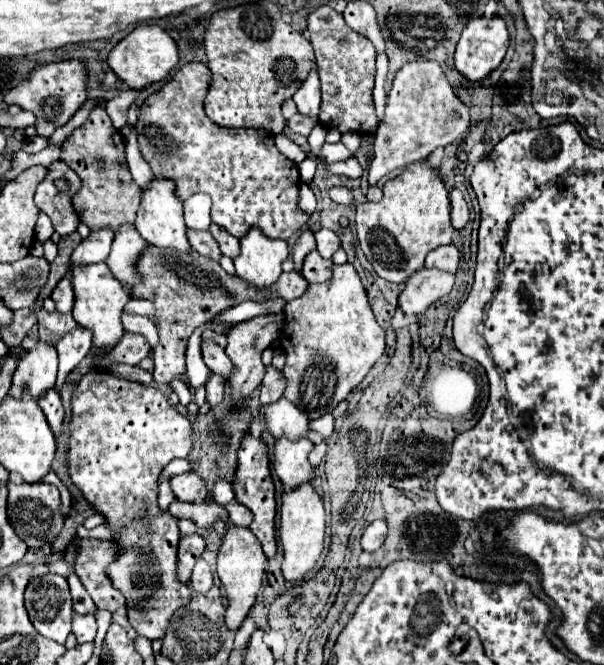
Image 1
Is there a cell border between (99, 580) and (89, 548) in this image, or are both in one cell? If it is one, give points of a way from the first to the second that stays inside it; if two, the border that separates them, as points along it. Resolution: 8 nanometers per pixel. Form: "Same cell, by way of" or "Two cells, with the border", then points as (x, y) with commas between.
Same cell, by way of (100, 563)

